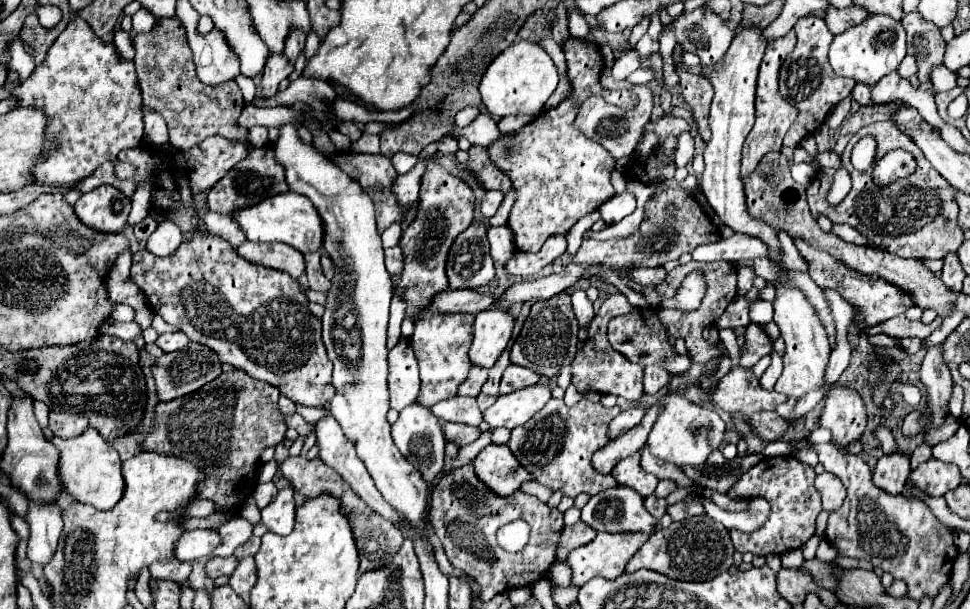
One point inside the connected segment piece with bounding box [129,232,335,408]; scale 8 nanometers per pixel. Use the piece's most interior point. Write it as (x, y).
(218, 299)

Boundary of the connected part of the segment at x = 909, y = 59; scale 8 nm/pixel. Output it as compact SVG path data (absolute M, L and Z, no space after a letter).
M905 56L897 72L899 72L901 76L905 76L905 78L909 78L909 76L913 76L913 74L917 72L917 62L915 62L915 58L913 58L913 56Z

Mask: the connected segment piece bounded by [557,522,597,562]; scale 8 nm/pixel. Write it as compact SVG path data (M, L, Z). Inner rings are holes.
M577 522L573 526L563 528L561 532L561 540L557 542L557 560L565 560L565 556L573 550L579 548L583 544L589 544L593 538L597 536L597 532L593 532L593 528L589 528L583 522Z

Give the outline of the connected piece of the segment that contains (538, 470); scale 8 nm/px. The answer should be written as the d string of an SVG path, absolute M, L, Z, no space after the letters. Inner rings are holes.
M551 398L543 410L539 410L527 424L511 430L511 438L507 446L513 456L521 462L521 466L537 478L539 484L549 486L551 490L561 490L563 496L575 498L585 492L589 496L615 488L617 482L613 476L603 476L593 470L591 456L599 448L603 448L607 440L607 426L619 414L619 406L605 408L603 404L595 404L589 400L581 400L575 406L565 406L563 400Z

